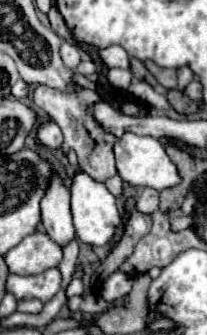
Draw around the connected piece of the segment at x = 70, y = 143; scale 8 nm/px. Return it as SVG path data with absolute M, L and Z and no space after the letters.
M43 88L43 92L33 92L33 100L35 104L47 112L63 130L65 142L63 142L63 152L67 154L69 150L73 150L79 158L79 166L83 172L87 172L91 178L105 182L107 178L115 176L115 160L113 160L113 144L115 144L115 136L103 132L91 118L91 114L87 114L89 104L101 100L101 96L93 90L79 90L75 94L67 94L67 92L59 92L59 90L51 90L51 88Z

